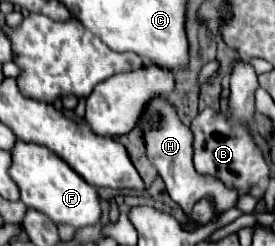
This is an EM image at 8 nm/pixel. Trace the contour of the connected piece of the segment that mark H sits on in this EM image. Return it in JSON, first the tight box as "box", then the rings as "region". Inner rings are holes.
{"box":[138,96,238,214],"region":[[[154,96],[140,120],[138,120],[138,128],[144,134],[144,148],[146,148],[146,158],[150,160],[150,164],[154,166],[154,170],[158,172],[158,176],[164,180],[166,190],[170,194],[170,198],[188,214],[192,210],[192,206],[202,200],[206,194],[212,194],[216,200],[216,208],[218,212],[224,212],[228,208],[232,208],[238,200],[236,190],[226,188],[222,182],[204,176],[200,172],[196,172],[194,164],[192,164],[192,132],[188,126],[184,126],[178,118],[178,112],[174,108],[174,104],[166,98],[166,96]]]}

